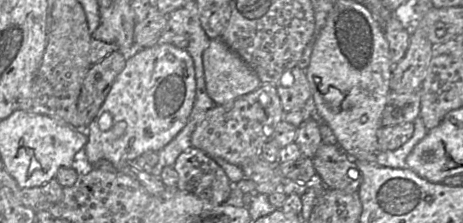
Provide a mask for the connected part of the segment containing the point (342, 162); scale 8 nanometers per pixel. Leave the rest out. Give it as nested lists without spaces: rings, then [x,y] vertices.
[[[322,143],[312,159],[317,172],[317,179],[325,188],[338,189],[346,193],[358,193],[362,180],[362,173],[356,165],[355,159],[347,155],[337,144]]]

